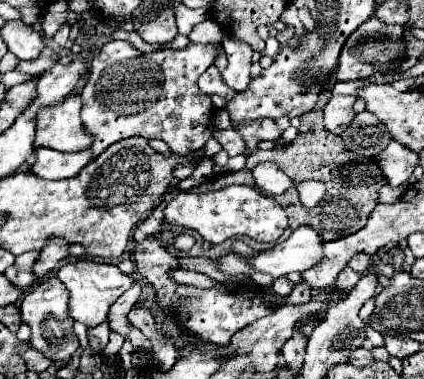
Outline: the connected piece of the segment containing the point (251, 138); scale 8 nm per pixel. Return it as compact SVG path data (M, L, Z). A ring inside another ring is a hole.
M262 119L262 121L254 121L254 123L246 123L242 125L242 129L238 129L248 145L248 153L258 145L258 141L262 139L278 139L280 137L280 129L276 125L276 121L272 119Z

